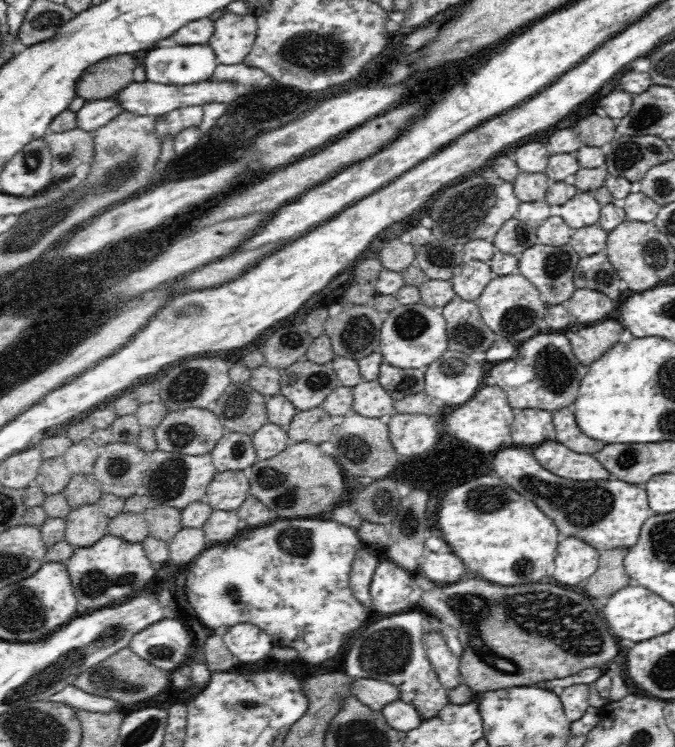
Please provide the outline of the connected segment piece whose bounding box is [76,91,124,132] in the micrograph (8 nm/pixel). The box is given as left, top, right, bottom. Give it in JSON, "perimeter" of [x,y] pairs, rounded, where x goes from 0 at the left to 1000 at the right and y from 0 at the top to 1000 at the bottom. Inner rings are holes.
{"perimeter":[[[176,123],[160,131],[127,135],[124,142],[113,150],[116,154],[114,171],[139,177],[184,149],[184,143],[175,133]]]}

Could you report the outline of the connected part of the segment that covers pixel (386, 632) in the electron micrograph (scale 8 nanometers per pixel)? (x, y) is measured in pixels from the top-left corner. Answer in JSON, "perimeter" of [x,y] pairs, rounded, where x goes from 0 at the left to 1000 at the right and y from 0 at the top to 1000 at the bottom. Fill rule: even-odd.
{"perimeter":[[[612,814],[567,827],[539,841],[523,857],[511,880],[513,902],[521,908],[569,910],[590,917],[596,940],[613,944],[627,965],[643,963],[665,942],[665,934],[631,881],[625,855],[628,821]]]}

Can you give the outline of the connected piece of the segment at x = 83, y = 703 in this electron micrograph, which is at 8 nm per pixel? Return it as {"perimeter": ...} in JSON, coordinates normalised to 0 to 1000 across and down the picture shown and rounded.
{"perimeter":[[[104,914],[89,926],[73,932],[76,940],[92,940],[113,952],[130,950],[148,954],[169,954],[175,945],[169,937],[133,929]]]}

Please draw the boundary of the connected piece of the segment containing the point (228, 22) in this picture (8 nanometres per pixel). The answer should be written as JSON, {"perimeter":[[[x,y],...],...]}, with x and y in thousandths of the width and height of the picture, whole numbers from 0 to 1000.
{"perimeter":[[[333,15],[319,29],[317,46],[308,59],[314,63],[321,86],[353,86],[373,67],[381,47],[379,23],[373,20],[353,20]]]}

